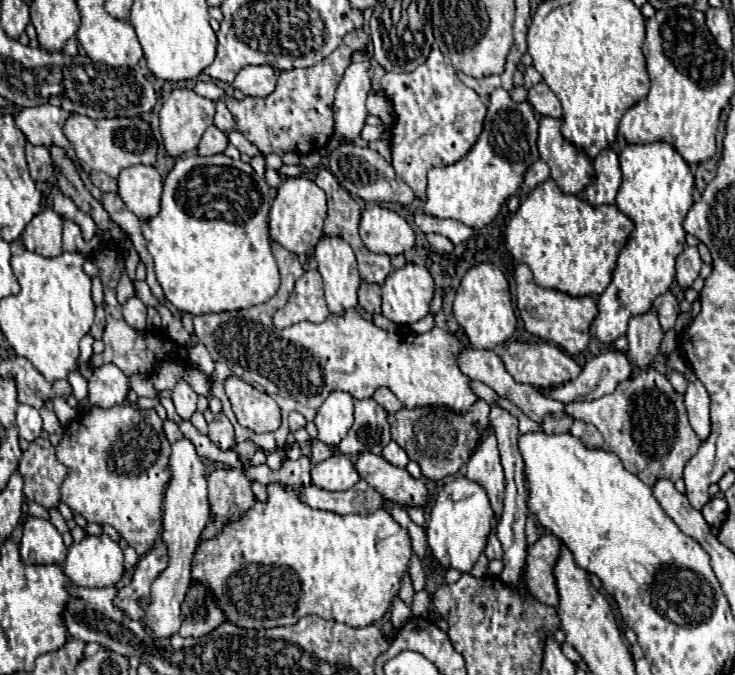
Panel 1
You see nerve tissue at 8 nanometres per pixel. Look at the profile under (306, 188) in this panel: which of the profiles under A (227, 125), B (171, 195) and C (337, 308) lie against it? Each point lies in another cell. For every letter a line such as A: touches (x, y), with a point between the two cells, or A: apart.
A: apart
B: touches (267, 218)
C: touches (317, 243)

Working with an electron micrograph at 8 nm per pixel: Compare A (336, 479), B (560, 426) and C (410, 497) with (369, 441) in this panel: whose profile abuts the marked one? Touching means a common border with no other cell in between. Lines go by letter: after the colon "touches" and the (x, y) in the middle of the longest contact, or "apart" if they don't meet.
A: touches (346, 455)
B: apart
C: touches (367, 451)

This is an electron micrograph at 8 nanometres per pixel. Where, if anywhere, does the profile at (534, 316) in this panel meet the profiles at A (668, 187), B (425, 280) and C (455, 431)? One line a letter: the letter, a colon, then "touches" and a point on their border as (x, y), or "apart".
A: touches (593, 319)
B: apart
C: apart

